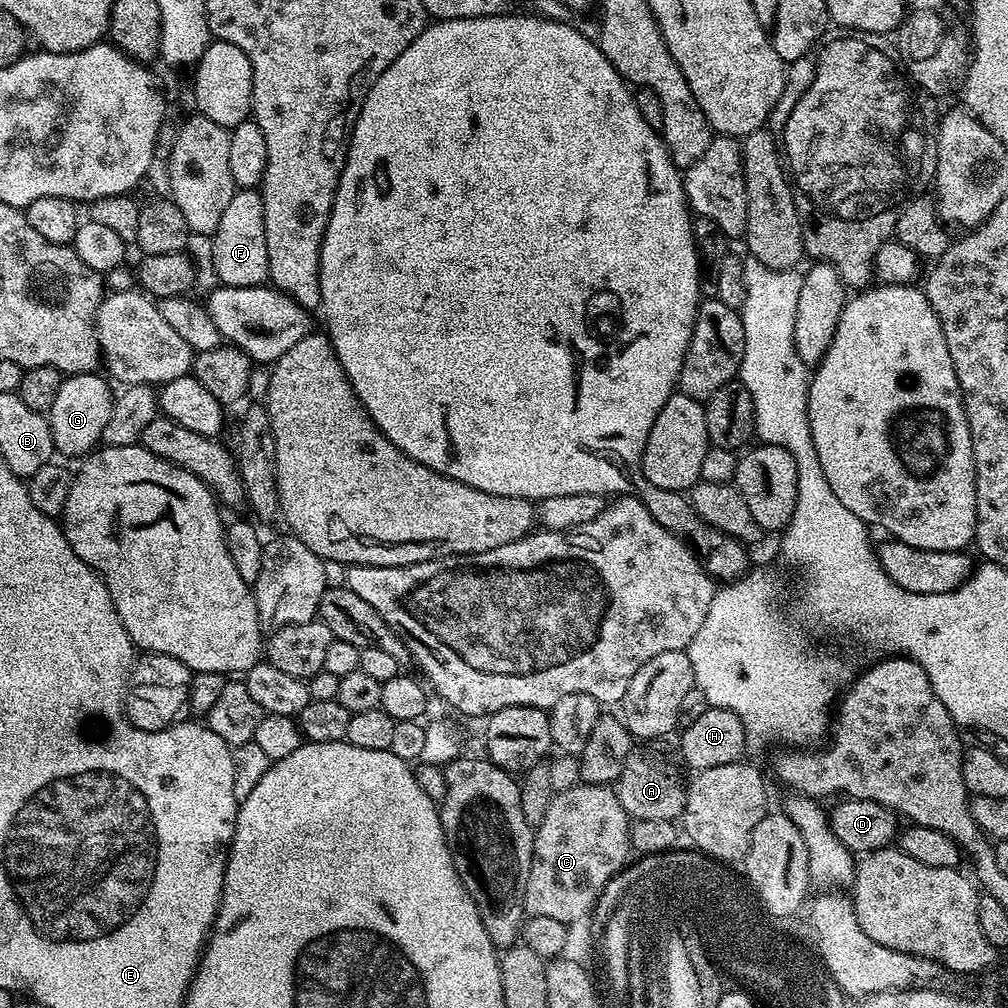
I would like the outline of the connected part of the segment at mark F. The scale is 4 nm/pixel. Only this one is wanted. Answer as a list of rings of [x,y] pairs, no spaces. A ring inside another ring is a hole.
[[[242,188],[230,198],[226,211],[210,237],[212,268],[226,288],[259,288],[268,280],[270,254],[266,250],[264,198],[257,189]]]

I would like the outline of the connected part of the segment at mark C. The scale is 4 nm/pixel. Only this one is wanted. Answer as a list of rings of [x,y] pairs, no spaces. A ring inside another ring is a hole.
[[[581,782],[565,792],[555,793],[546,818],[534,828],[532,869],[524,895],[525,913],[558,918],[558,922],[569,926],[584,915],[587,917],[603,888],[629,863],[629,827],[629,814],[616,797],[615,787]]]

